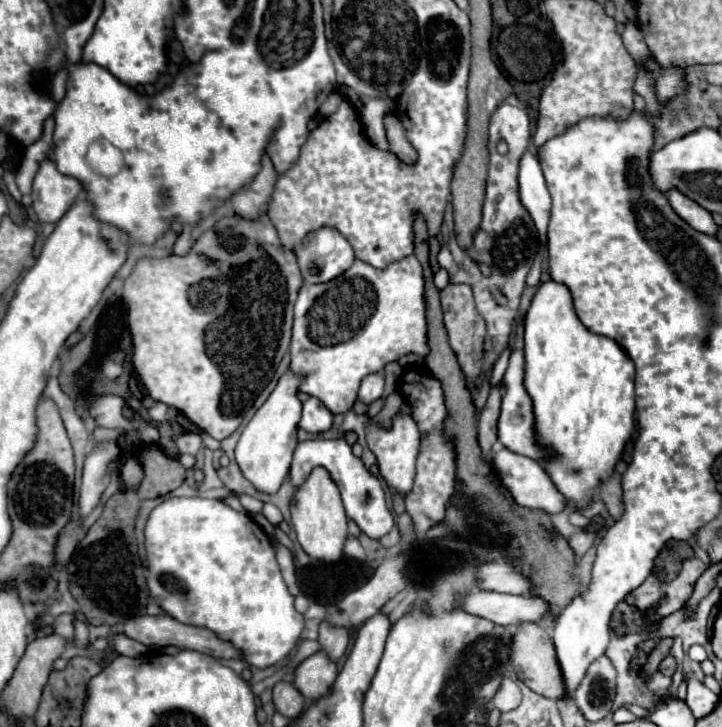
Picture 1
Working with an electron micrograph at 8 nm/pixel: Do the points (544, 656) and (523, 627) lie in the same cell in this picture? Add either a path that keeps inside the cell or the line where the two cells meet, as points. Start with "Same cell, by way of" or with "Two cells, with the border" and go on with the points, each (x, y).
Same cell, by way of (532, 641)

